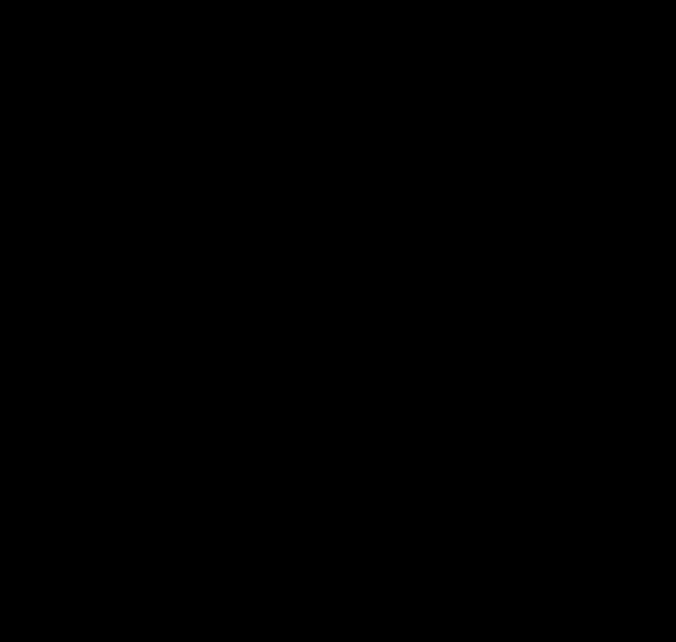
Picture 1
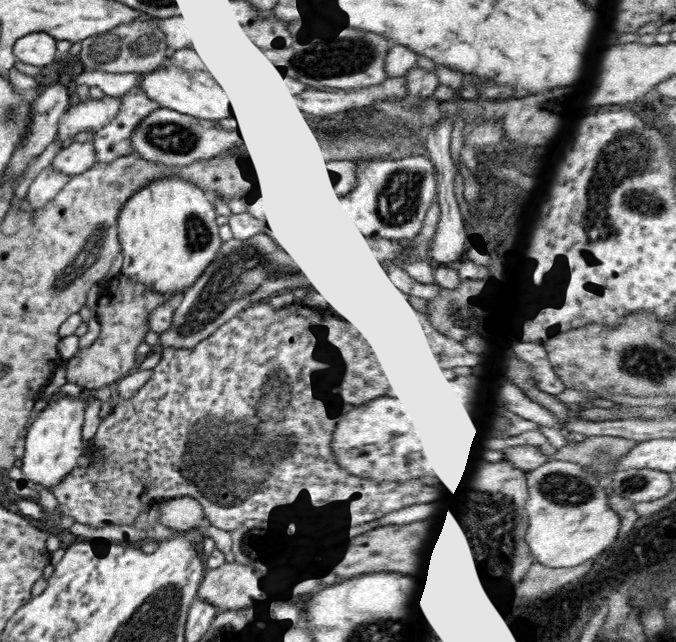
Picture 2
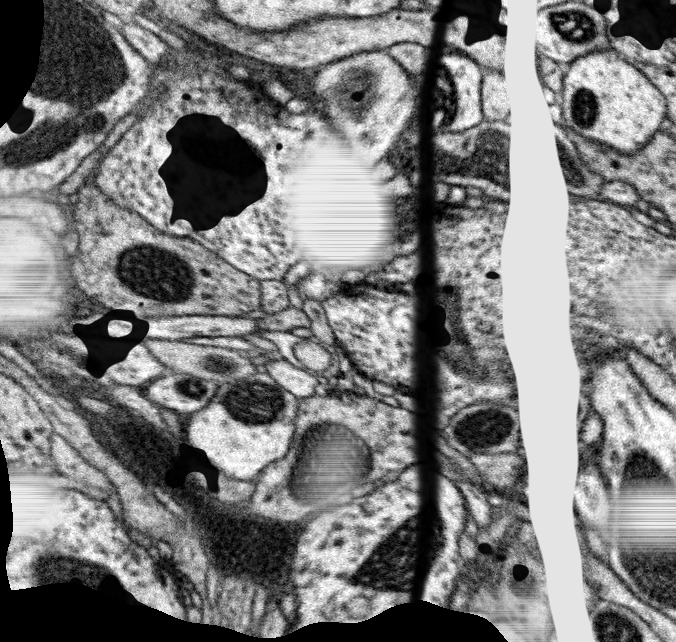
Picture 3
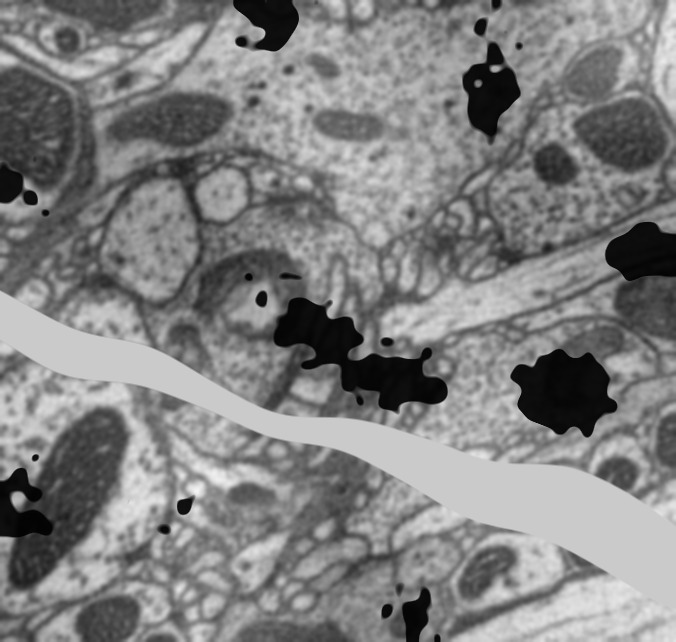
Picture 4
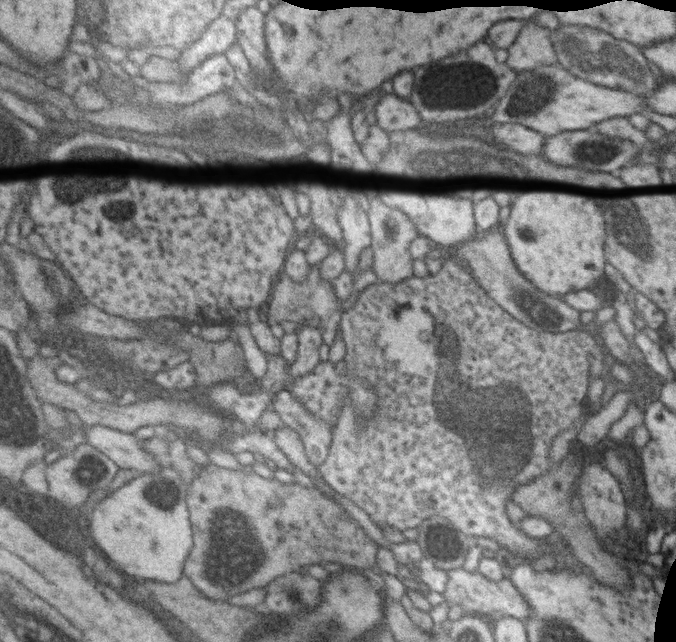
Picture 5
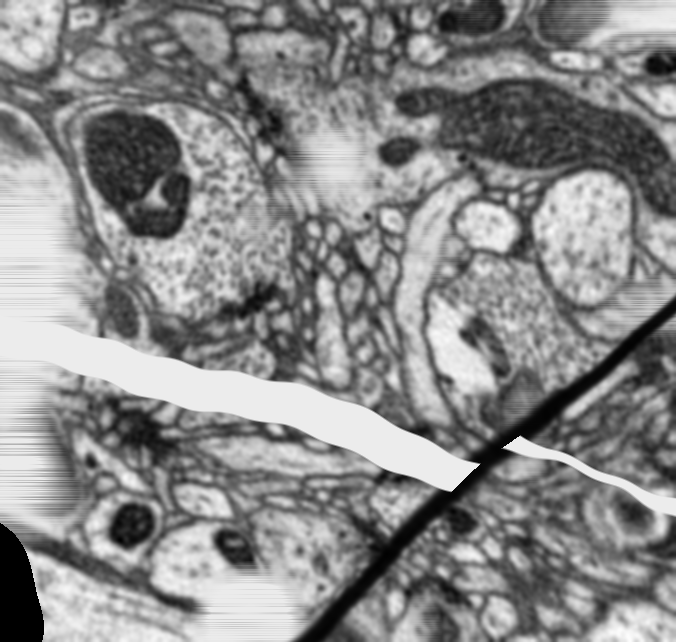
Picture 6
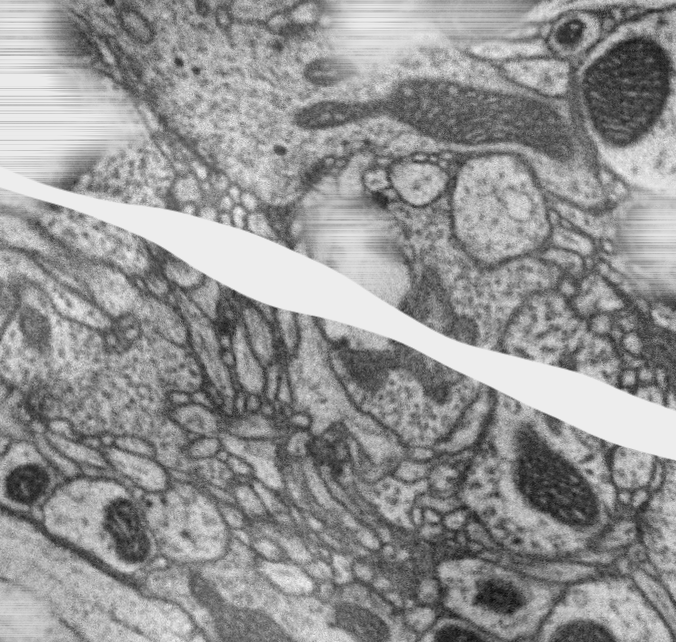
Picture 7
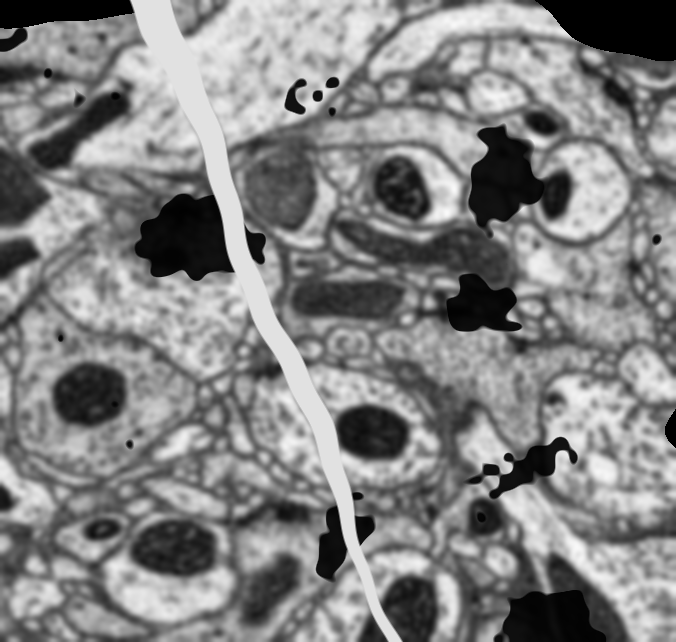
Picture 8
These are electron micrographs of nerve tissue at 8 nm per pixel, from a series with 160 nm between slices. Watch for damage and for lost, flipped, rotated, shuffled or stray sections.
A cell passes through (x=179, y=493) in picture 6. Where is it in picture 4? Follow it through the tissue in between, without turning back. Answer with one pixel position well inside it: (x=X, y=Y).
(x=437, y=520)

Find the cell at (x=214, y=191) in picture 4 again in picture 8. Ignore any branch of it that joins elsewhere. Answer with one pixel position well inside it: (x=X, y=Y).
(x=414, y=186)

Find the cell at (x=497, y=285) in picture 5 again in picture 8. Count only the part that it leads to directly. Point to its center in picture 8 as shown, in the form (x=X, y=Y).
(x=485, y=257)

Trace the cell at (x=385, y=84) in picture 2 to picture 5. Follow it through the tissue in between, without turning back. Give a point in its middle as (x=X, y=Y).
(x=523, y=139)

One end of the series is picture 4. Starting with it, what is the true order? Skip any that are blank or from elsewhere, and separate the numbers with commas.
4, 7, 6, 5, 2, 3, 8

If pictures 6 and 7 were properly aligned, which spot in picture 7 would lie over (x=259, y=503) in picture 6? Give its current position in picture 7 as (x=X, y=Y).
(x=164, y=466)

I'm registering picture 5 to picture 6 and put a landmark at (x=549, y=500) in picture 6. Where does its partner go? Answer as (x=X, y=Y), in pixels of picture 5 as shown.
(x=518, y=520)

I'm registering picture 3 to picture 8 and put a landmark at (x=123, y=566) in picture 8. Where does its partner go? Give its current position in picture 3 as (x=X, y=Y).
(x=227, y=418)

